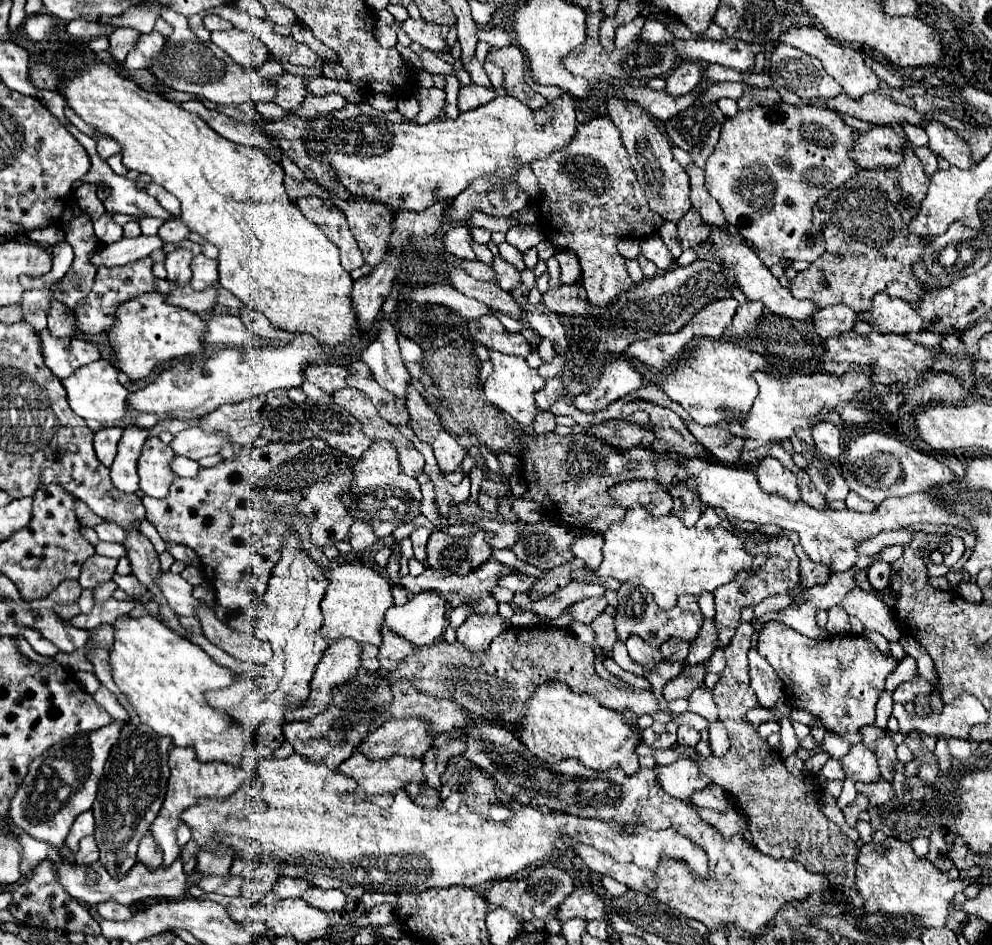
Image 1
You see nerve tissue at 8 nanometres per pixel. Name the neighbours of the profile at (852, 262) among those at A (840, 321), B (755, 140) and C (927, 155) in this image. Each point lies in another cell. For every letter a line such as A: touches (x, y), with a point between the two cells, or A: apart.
A: touches (842, 304)
B: touches (816, 224)
C: touches (921, 163)

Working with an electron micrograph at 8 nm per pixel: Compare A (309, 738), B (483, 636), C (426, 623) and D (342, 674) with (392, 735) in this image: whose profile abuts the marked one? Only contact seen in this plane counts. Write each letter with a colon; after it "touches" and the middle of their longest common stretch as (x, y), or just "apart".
A: touches (362, 737)
B: apart
C: apart
D: apart

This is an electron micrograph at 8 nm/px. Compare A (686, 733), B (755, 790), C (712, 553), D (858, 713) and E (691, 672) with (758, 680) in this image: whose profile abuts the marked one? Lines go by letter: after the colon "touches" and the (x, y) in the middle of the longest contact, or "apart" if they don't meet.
A: apart
B: touches (749, 678)
C: apart
D: touches (773, 670)
E: apart

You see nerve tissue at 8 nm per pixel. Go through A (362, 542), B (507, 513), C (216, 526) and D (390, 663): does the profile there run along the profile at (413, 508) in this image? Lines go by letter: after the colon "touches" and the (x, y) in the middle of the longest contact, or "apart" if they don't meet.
A: touches (370, 526)
B: apart
C: touches (342, 491)
D: apart

